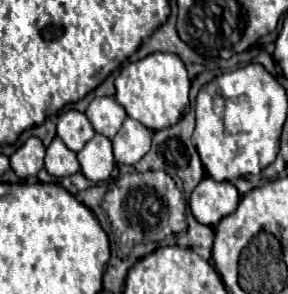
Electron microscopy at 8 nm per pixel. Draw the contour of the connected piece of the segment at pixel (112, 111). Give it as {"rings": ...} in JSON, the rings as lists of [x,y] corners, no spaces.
{"rings":[[[110,96],[104,98],[94,98],[86,110],[86,116],[94,128],[94,132],[106,136],[106,138],[114,138],[116,132],[120,130],[126,112],[124,108]]]}

